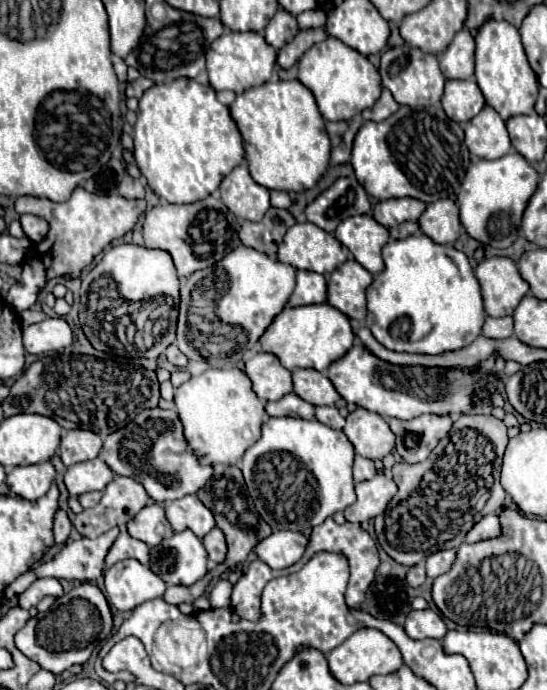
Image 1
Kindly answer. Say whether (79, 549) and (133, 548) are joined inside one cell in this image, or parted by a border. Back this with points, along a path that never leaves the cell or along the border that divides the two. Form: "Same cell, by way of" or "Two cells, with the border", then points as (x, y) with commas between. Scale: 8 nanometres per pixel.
Two cells, with the border (105, 569), (106, 556), (108, 555), (108, 552), (110, 551), (112, 544), (114, 544), (116, 538), (119, 536), (120, 528)

